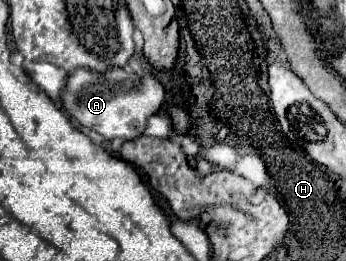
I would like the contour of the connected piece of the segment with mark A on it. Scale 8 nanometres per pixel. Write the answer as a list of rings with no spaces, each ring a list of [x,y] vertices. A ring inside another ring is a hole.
[[[130,66],[108,68],[106,72],[90,72],[88,68],[78,68],[70,72],[68,86],[62,92],[66,112],[76,118],[82,126],[96,130],[100,136],[112,140],[136,140],[144,134],[148,118],[154,116],[164,104],[166,90],[162,82],[152,74],[136,74]]]

